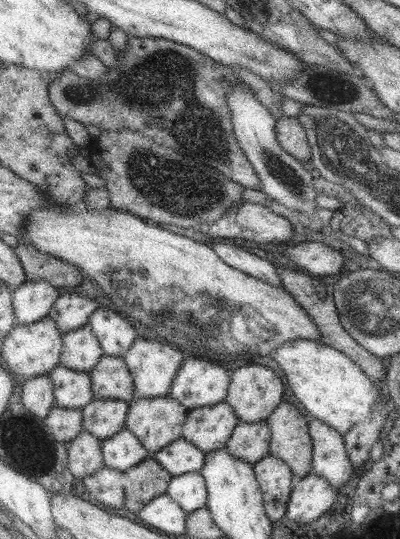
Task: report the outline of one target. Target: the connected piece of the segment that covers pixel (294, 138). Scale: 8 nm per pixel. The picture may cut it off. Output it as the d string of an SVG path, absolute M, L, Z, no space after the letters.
M280 116L275 124L275 133L280 146L295 159L305 163L312 159L305 127L295 117Z

